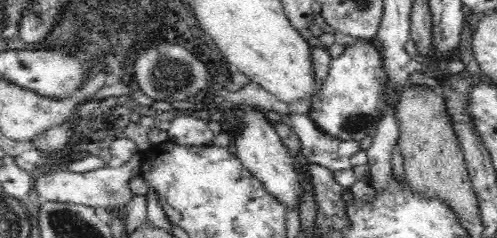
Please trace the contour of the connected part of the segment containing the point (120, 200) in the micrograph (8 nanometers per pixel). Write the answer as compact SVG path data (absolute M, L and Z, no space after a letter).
M138 153L128 163L113 168L110 165L88 171L88 173L72 173L72 171L53 171L43 173L39 171L34 176L34 189L41 201L70 202L78 206L102 207L102 209L118 209L124 207L134 196L130 181L134 176L141 175L141 164L144 154Z

